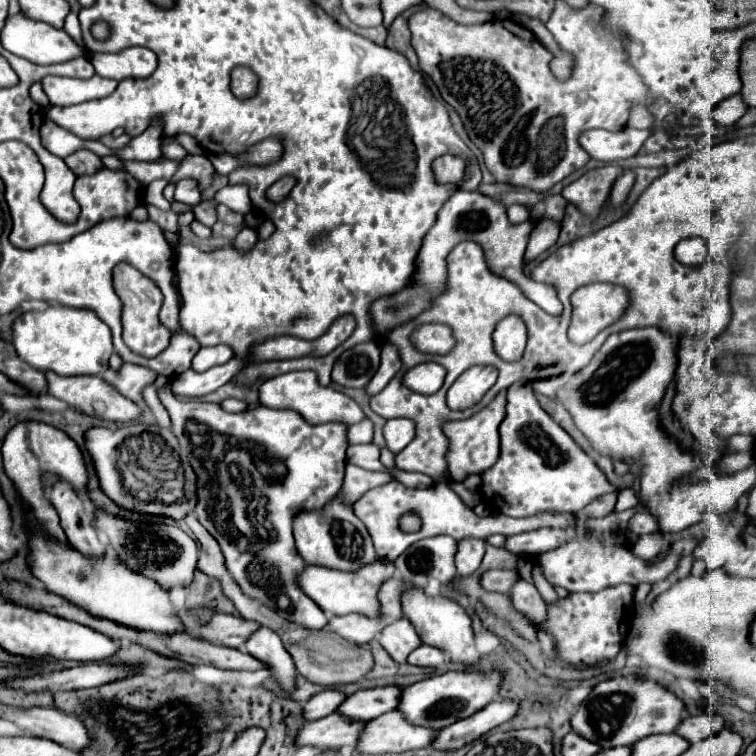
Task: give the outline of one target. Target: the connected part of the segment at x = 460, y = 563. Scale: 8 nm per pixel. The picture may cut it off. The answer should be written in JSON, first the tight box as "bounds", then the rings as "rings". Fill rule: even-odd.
{"bounds":[455,539,485,577],"rings":[[[461,539],[457,541],[457,553],[455,553],[455,567],[459,577],[469,577],[473,575],[481,559],[485,555],[485,541],[483,539]]]}

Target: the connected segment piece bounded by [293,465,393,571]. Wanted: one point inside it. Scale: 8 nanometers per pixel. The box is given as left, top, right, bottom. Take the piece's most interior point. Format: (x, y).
(332, 537)

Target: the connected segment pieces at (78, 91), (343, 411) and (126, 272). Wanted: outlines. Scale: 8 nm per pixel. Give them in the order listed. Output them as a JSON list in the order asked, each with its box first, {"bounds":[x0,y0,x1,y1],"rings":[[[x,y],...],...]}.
[{"bounds":[41,75,117,107],"rings":[[[47,75],[41,79],[41,85],[51,105],[69,107],[89,99],[103,99],[111,95],[117,87],[117,81],[103,79],[99,75],[93,75],[91,79],[69,79],[69,77]]]},{"bounds":[259,371,365,425],"rings":[[[293,371],[265,381],[259,389],[259,401],[261,405],[271,407],[271,409],[293,409],[301,413],[305,421],[309,421],[311,425],[329,423],[329,421],[341,421],[341,423],[351,425],[351,423],[359,423],[365,419],[365,413],[351,397],[331,387],[321,387],[313,371]]]},{"bounds":[112,263,171,357],"rings":[[[129,263],[115,265],[112,275],[114,290],[123,304],[121,321],[123,321],[123,341],[125,341],[125,345],[131,351],[135,351],[139,355],[145,355],[145,357],[159,355],[169,345],[169,337],[171,337],[171,333],[161,325],[158,318],[163,301],[160,289],[137,269],[133,269]]]}]

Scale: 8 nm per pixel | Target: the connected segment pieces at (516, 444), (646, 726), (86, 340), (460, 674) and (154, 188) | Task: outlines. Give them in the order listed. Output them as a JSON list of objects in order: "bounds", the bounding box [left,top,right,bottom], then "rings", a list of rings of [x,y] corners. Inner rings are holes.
[{"bounds":[481,381,617,517],"rings":[[[529,381],[513,383],[507,389],[507,415],[499,431],[499,461],[481,475],[483,501],[497,513],[507,517],[531,517],[541,511],[581,511],[599,495],[617,491],[573,437],[541,409]]]},{"bounds":[571,675,685,749],"rings":[[[637,675],[631,677],[613,677],[601,681],[589,697],[579,705],[577,713],[571,717],[571,725],[581,737],[599,743],[603,749],[619,747],[619,745],[633,745],[643,737],[655,733],[671,733],[681,723],[681,713],[685,703],[671,693],[669,689],[661,687],[657,681],[641,679]]]},{"bounds":[13,305,113,375],"rings":[[[51,305],[47,311],[29,311],[21,315],[13,323],[13,345],[17,349],[17,355],[33,365],[39,371],[55,371],[59,375],[99,375],[109,369],[109,357],[113,353],[111,343],[111,331],[109,327],[99,321],[91,311],[87,309],[71,309],[61,305]]]},{"bounds":[399,669,503,731],"rings":[[[491,669],[491,671],[447,671],[443,675],[429,677],[429,679],[423,679],[419,683],[405,687],[401,693],[399,711],[405,713],[409,723],[431,727],[431,729],[439,731],[459,719],[473,715],[475,711],[483,709],[485,705],[489,705],[499,695],[501,683],[503,683],[503,677],[501,677],[501,671],[497,671],[497,669]]]},{"bounds":[143,179,171,209],"rings":[[[157,179],[153,183],[149,183],[145,189],[143,189],[143,203],[147,205],[155,205],[159,209],[171,209],[171,203],[163,197],[163,187],[167,185],[165,179]]]}]

